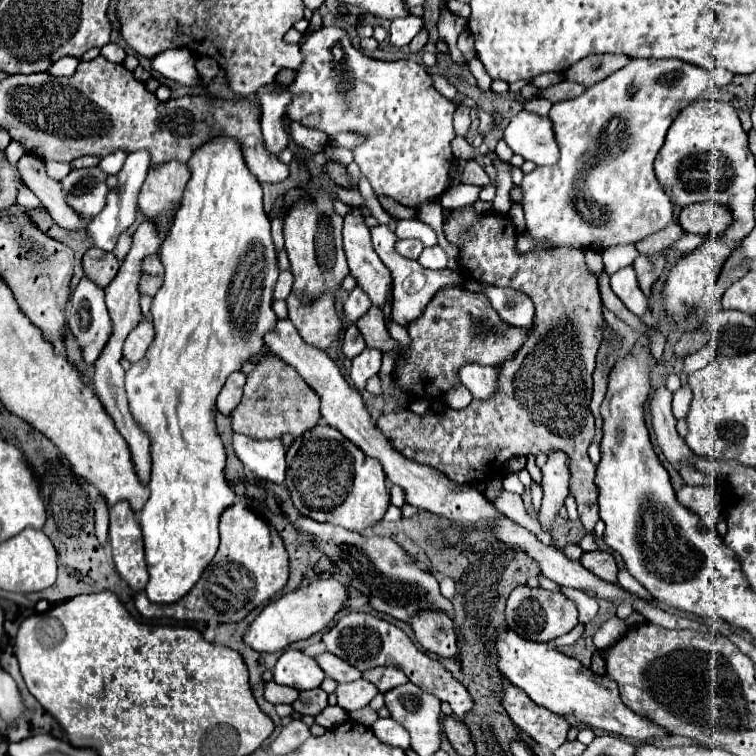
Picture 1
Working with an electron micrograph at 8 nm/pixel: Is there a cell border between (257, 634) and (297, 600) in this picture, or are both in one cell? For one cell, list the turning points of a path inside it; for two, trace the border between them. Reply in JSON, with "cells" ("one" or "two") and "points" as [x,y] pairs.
{"cells":"one","points":[[285,627]]}

